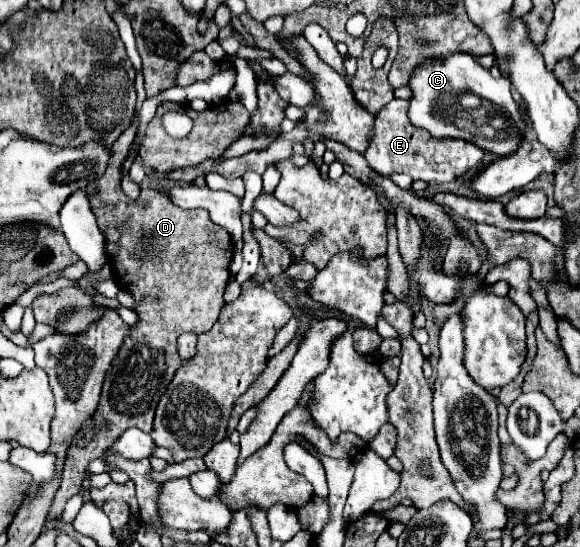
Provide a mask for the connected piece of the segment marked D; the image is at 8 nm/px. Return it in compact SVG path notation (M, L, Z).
M133 121L133 127L129 127L109 147L111 157L109 157L105 175L101 175L93 183L89 183L85 187L85 193L87 193L91 211L97 217L97 225L99 225L101 233L105 235L107 255L109 255L109 265L111 265L113 277L123 289L127 289L133 295L133 299L135 299L133 311L137 313L139 323L129 327L129 335L125 337L117 357L111 363L111 369L105 375L101 401L97 405L97 411L93 413L93 417L89 421L85 421L81 425L81 431L79 431L81 435L85 435L91 429L95 429L97 433L87 443L87 447L73 445L69 449L69 457L67 457L67 463L65 463L65 469L63 469L61 487L59 487L57 495L55 495L49 519L59 517L63 513L63 507L69 501L69 497L79 493L81 481L85 477L87 463L93 461L93 459L99 459L103 455L103 451L109 449L121 437L121 433L125 429L137 427L137 429L141 429L145 433L149 433L153 429L155 407L157 407L161 395L165 393L167 385L171 383L175 371L181 367L181 359L179 359L179 353L177 353L177 337L185 332L193 332L199 335L211 331L211 327L217 321L217 315L219 315L221 307L225 305L223 291L225 291L225 285L229 281L227 267L229 267L229 263L233 259L233 251L235 251L229 231L223 229L221 225L215 225L209 219L209 213L205 209L185 211L185 209L173 205L169 199L165 199L165 195L161 195L159 191L141 191L137 201L129 199L121 189L121 173L123 173L123 161L129 155L133 137L135 137L135 121Z

